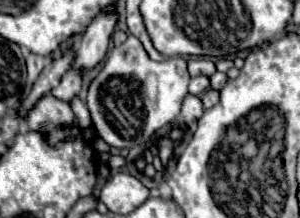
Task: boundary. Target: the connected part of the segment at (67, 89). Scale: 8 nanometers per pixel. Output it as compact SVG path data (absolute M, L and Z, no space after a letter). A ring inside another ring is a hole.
M71 67L71 69L63 75L61 83L59 83L51 93L53 93L57 99L61 99L61 101L69 101L69 99L73 99L75 95L79 95L79 91L81 91L81 73L79 73L79 69Z

